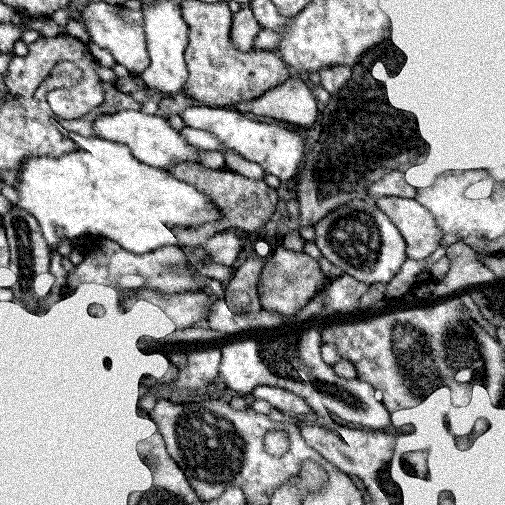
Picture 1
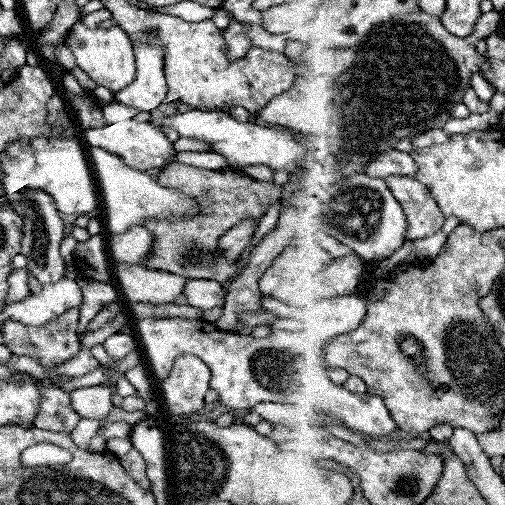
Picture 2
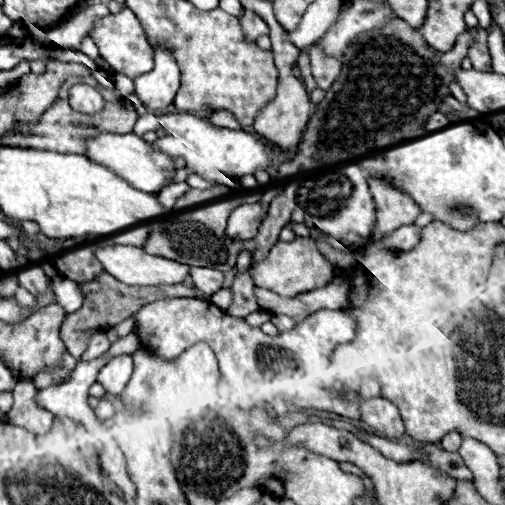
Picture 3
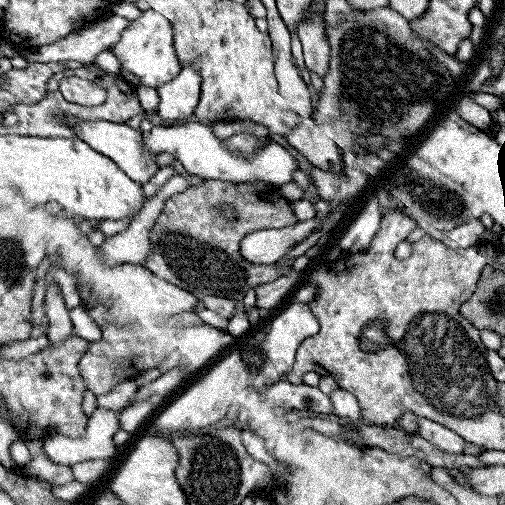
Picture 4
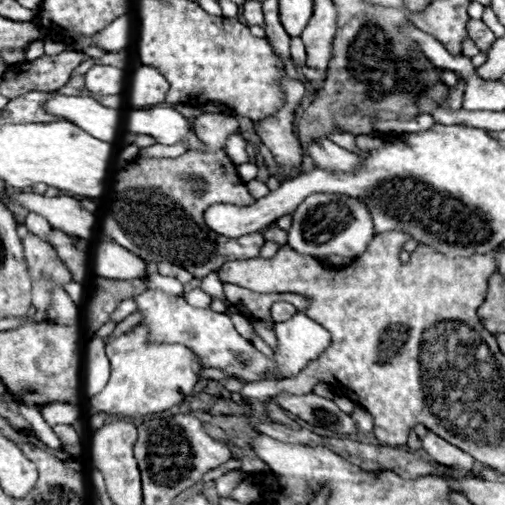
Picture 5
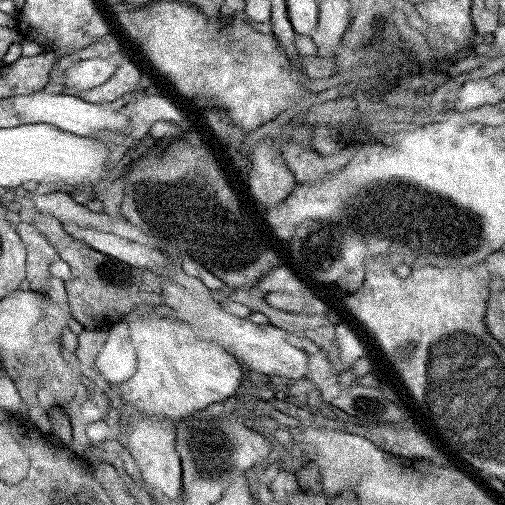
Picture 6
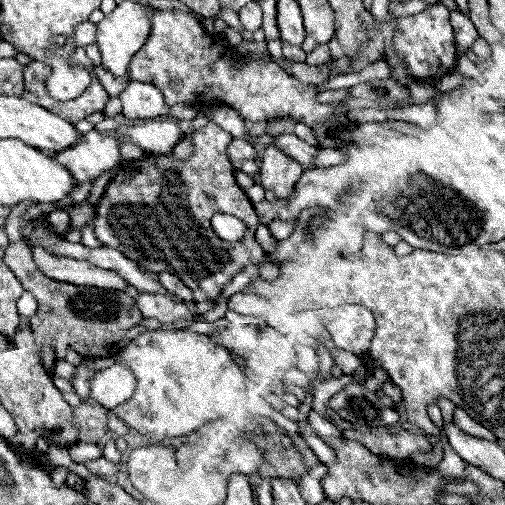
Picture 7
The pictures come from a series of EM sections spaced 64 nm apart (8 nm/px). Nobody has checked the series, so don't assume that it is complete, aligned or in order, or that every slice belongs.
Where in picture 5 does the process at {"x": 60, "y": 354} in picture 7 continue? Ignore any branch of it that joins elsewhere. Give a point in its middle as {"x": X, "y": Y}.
{"x": 64, "y": 311}

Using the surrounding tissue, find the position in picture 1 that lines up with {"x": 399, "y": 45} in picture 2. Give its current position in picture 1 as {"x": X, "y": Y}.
{"x": 390, "y": 58}

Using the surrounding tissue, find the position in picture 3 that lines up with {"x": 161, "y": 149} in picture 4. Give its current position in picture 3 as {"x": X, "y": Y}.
{"x": 164, "y": 158}

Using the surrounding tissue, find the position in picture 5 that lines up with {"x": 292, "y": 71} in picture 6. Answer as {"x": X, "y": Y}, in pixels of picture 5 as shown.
{"x": 288, "y": 70}

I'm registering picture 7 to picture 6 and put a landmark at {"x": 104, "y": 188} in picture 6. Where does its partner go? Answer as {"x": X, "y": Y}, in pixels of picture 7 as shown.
{"x": 80, "y": 213}

